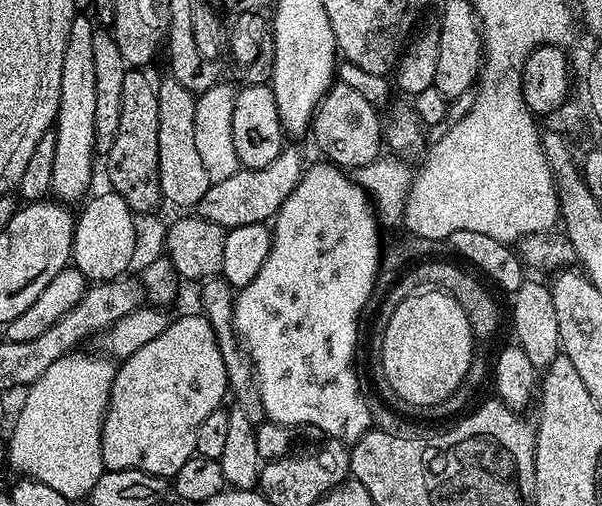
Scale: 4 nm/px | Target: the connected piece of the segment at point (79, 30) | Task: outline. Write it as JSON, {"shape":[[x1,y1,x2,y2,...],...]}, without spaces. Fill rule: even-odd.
{"shape":[[82,16,72,20,71,32,64,37,66,47,62,50,62,75,58,78,58,126,54,130,56,160,52,164,52,194,66,204,81,203,87,197,86,189,94,178,96,67,92,65,92,36,96,26,91,22]]}

